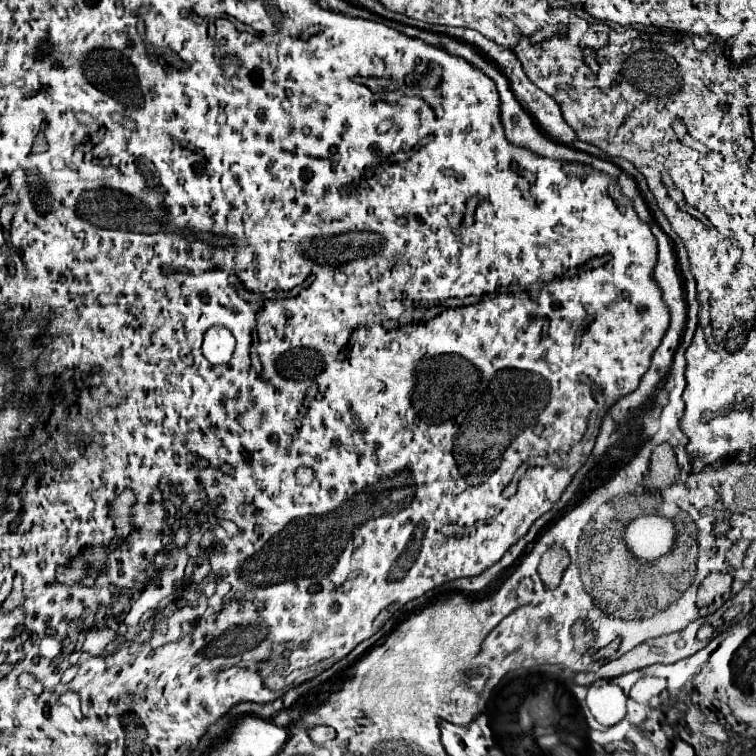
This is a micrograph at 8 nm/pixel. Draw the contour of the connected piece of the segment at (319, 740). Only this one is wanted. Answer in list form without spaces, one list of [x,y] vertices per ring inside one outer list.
[[[312,727],[308,731],[308,735],[310,735],[314,745],[324,745],[336,737],[336,731],[332,727]]]

